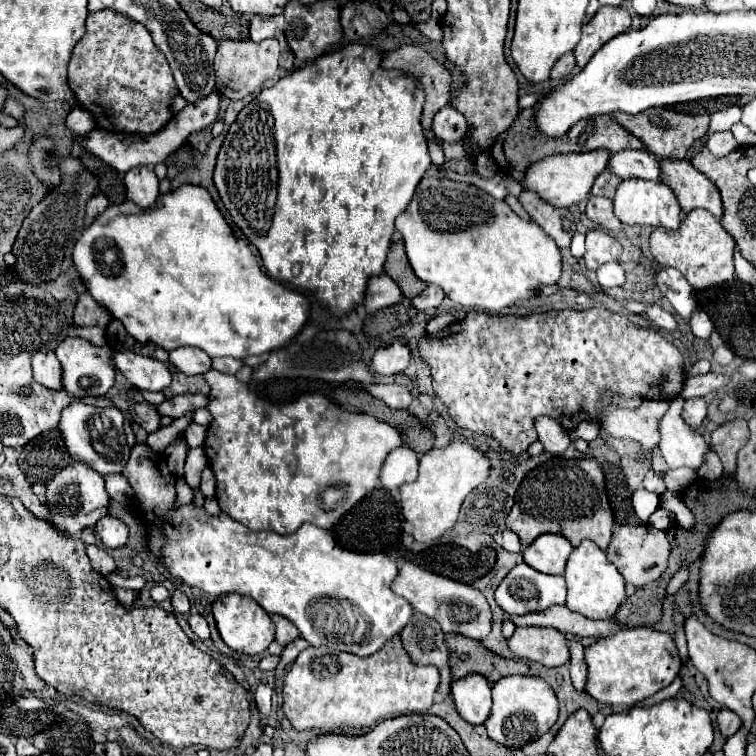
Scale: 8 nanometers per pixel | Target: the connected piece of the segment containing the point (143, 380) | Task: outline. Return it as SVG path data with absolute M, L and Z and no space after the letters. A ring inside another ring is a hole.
M115 353L115 365L117 371L121 371L127 381L141 391L161 391L171 383L169 367L151 357Z

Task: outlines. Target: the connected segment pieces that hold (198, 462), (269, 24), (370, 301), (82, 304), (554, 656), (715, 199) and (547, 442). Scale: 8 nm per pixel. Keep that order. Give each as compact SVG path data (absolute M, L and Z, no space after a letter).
M201 447L197 449L189 449L187 453L187 463L185 463L185 481L187 485L197 491L199 489L199 481L201 481L201 471L207 467L207 457L203 453Z
M275 15L275 17L253 17L251 19L251 41L263 41L269 37L275 37L283 49L289 53L289 45L285 43L285 35L283 35L283 15Z
M381 273L381 275L369 279L363 305L365 305L367 313L375 313L379 309L385 309L385 307L399 303L401 299L403 299L403 293L397 287L397 283L391 277L387 277L385 273Z
M81 293L75 305L75 313L73 313L73 325L77 327L107 327L107 323L111 321L111 313L107 309L103 309L89 293Z
M519 627L509 639L515 657L537 661L545 667L561 667L569 661L569 641L557 629Z
M665 159L661 163L661 169L663 169L661 181L667 187L671 187L685 213L701 207L711 211L717 219L723 217L723 203L721 203L719 189L709 177L697 171L689 161Z
M545 415L539 417L535 421L535 429L539 433L539 441L543 443L543 447L553 455L561 455L571 443L567 431L551 417L545 417Z

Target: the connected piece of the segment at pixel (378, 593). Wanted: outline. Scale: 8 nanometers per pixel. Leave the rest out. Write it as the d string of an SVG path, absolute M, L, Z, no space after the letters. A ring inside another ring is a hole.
M137 443L137 445L131 449L131 457L129 457L129 461L127 461L127 467L125 467L123 475L127 477L129 485L131 485L133 491L137 493L141 517L143 517L145 521L157 525L157 527L165 533L165 537L167 537L167 543L165 543L165 547L163 547L163 555L161 555L161 557L165 559L165 567L171 571L173 577L185 581L185 583L191 585L191 587L199 587L201 591L205 591L205 593L209 593L209 595L215 595L215 597L227 595L227 593L249 595L249 597L253 597L267 613L277 613L277 615L283 615L283 617L291 619L291 621L297 625L301 637L307 639L309 645L313 645L313 647L325 645L325 647L331 647L331 649L337 649L337 651L347 651L347 653L353 653L353 655L359 655L359 657L369 657L369 655L373 655L377 649L381 649L393 635L397 635L397 633L407 625L407 621L409 621L411 615L413 615L411 603L391 591L391 583L393 583L395 577L399 575L399 567L397 567L395 561L391 561L385 553L353 553L353 551L341 549L341 547L335 543L335 539L331 537L329 531L323 531L321 527L315 527L315 525L311 525L311 523L303 523L303 525L301 525L295 533L291 533L291 535L277 535L277 533L273 533L273 531L251 531L251 529L247 529L245 525L239 525L237 521L233 521L233 519L231 519L229 515L225 515L225 513L221 513L219 517L211 517L205 509L197 509L197 507L193 507L191 503L177 509L177 507L175 507L175 477L169 473L169 469L167 469L167 465L165 465L165 459L163 459L159 453L153 453L147 445L139 445L139 443Z

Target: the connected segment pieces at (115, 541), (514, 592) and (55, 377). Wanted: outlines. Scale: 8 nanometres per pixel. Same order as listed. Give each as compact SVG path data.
M111 515L101 517L97 521L97 531L101 535L103 547L107 547L107 549L117 549L127 543L127 535L129 535L127 525L117 517L111 517Z
M519 563L517 567L513 567L507 573L507 577L495 589L495 601L509 615L525 615L525 613L543 611L551 605L565 605L565 591L567 591L565 589L565 577L545 575L545 573L531 569L525 563Z
M49 351L49 353L37 353L33 357L33 377L43 387L53 389L53 391L63 389L61 373L63 373L63 369L59 369L59 359L55 357L53 351Z

